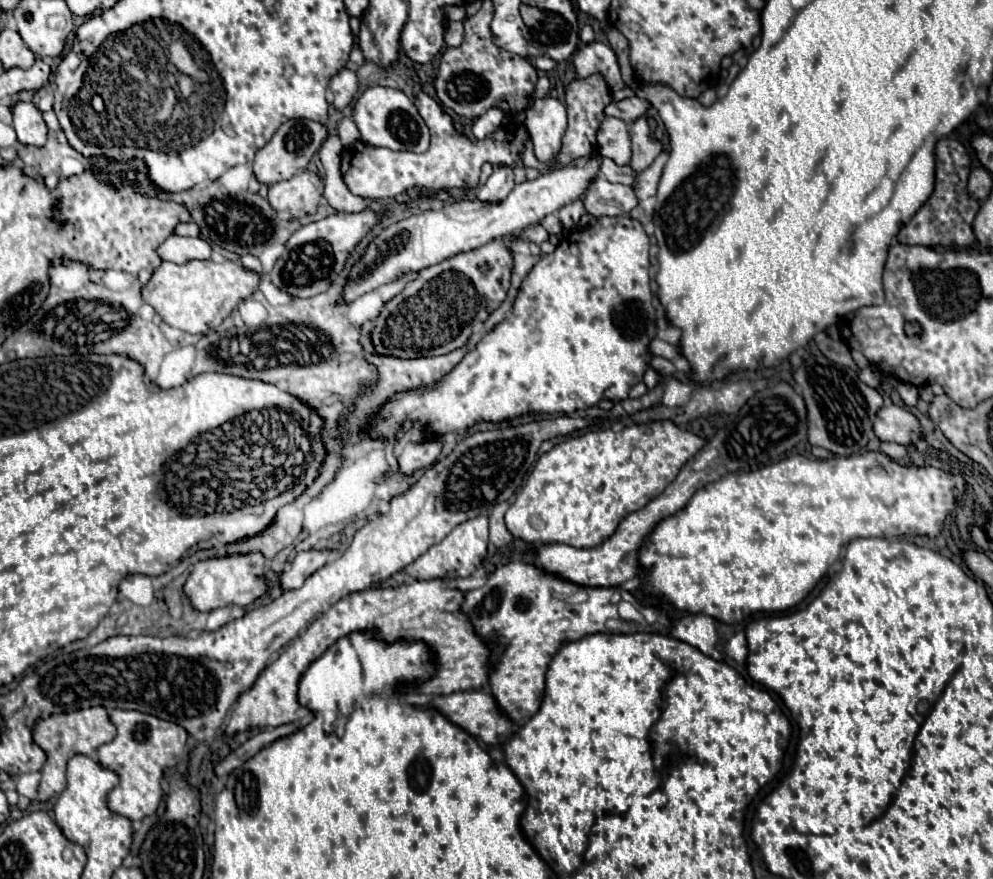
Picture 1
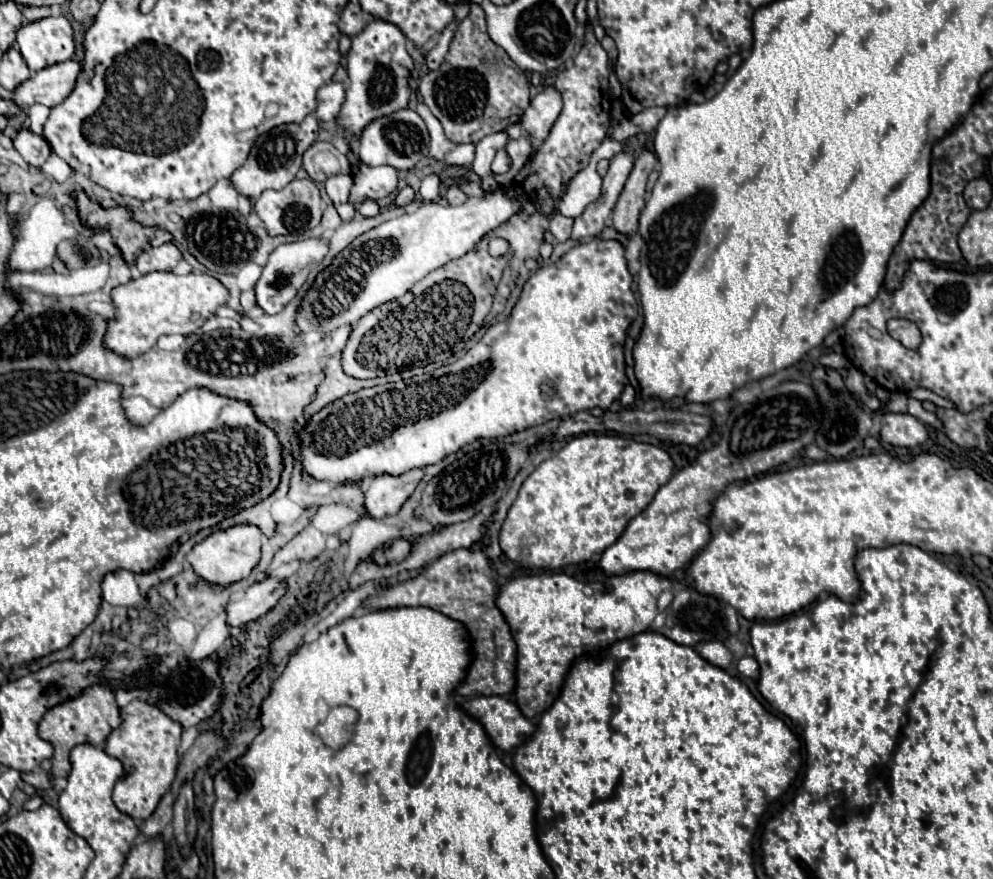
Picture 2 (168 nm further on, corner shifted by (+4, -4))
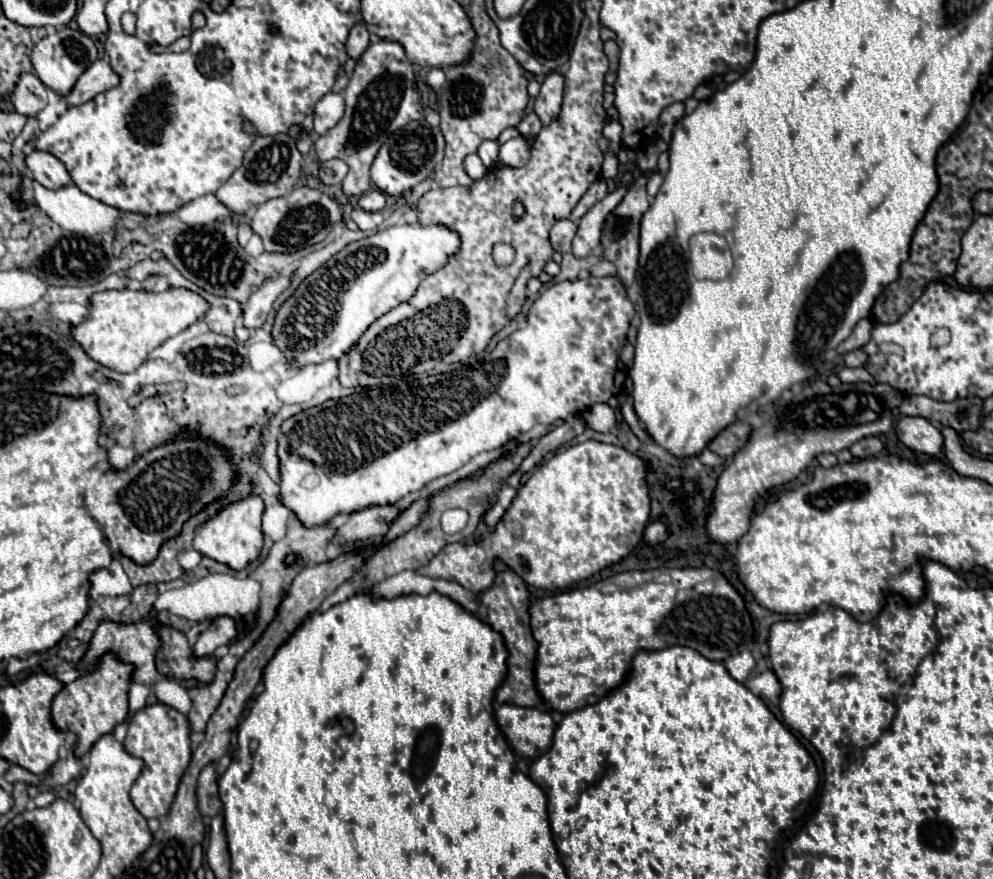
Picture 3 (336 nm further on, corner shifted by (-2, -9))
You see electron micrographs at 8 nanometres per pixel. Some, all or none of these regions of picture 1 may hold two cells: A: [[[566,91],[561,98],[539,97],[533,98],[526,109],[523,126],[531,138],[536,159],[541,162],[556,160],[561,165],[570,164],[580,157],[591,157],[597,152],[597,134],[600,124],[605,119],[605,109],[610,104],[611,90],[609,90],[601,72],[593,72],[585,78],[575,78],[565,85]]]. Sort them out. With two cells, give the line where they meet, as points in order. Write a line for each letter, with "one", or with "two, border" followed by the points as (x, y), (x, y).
A: two, border (561, 98), (566, 110), (566, 127), (560, 140), (560, 146), (555, 153), (555, 159)

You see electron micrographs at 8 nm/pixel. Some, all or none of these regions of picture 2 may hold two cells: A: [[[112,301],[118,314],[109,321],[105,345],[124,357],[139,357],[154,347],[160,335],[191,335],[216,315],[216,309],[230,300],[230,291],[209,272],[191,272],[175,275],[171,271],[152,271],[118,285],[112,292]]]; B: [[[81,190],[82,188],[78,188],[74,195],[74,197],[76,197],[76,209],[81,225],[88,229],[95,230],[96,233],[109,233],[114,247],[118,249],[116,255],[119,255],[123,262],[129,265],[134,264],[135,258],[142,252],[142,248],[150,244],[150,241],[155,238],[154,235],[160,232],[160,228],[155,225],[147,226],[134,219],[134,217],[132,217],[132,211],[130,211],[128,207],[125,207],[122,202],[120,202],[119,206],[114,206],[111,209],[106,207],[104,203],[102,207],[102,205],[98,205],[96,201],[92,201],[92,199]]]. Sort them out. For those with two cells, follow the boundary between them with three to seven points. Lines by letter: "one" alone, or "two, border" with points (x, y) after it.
A: one
B: one

